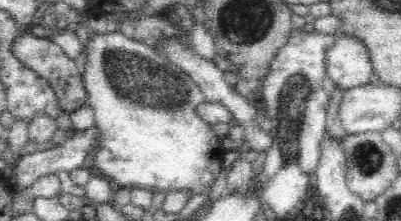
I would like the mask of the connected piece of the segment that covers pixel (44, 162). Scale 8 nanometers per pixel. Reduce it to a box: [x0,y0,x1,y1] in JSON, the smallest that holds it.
[16,127,99,188]

